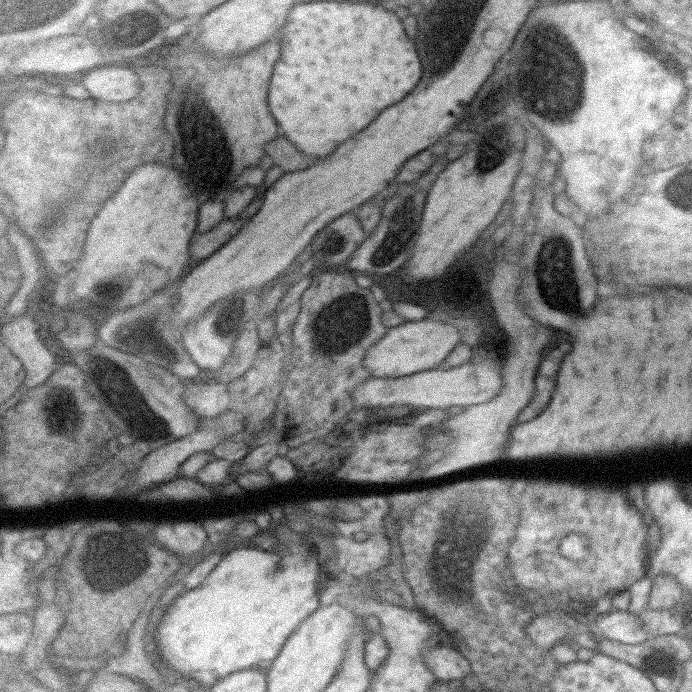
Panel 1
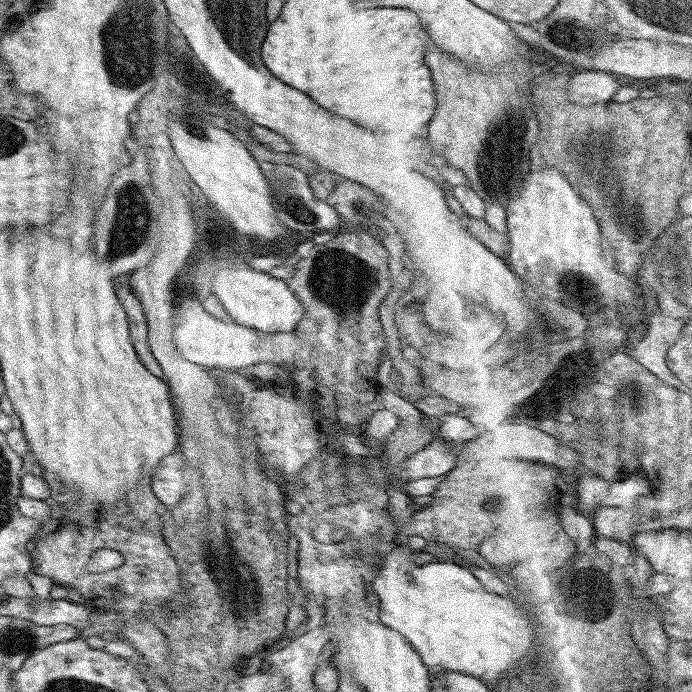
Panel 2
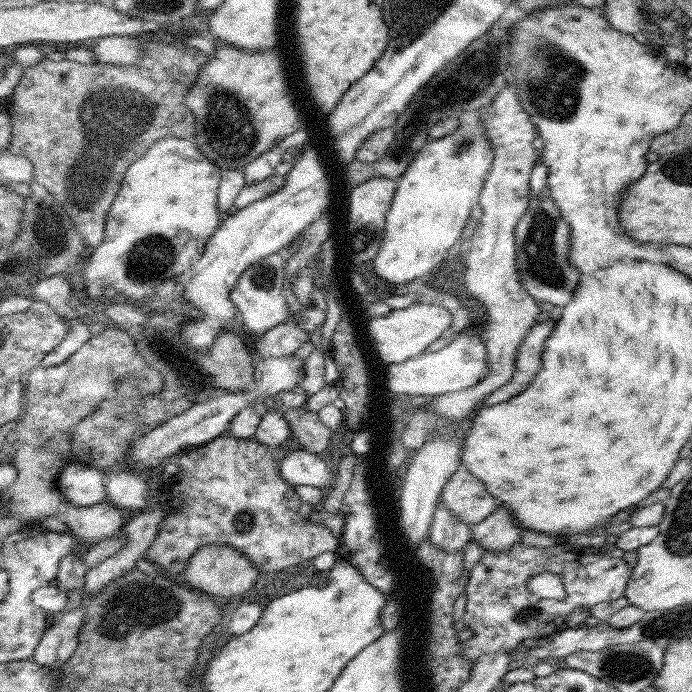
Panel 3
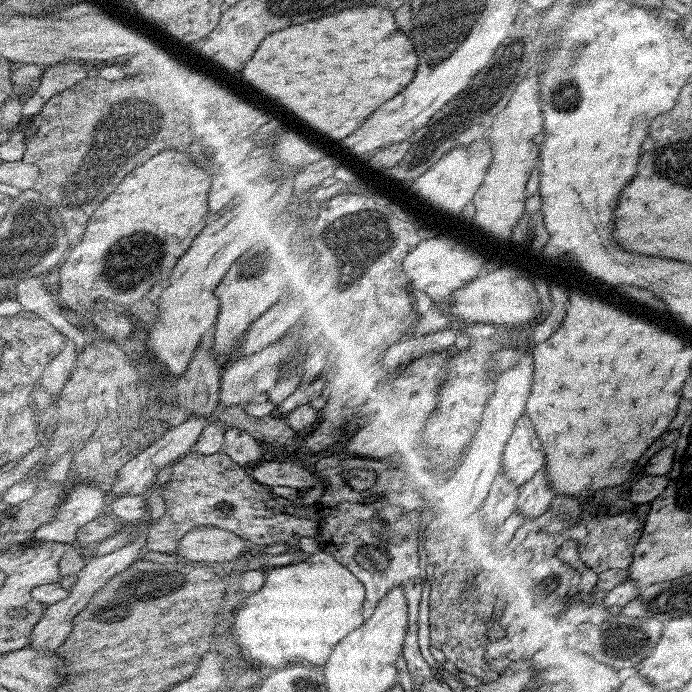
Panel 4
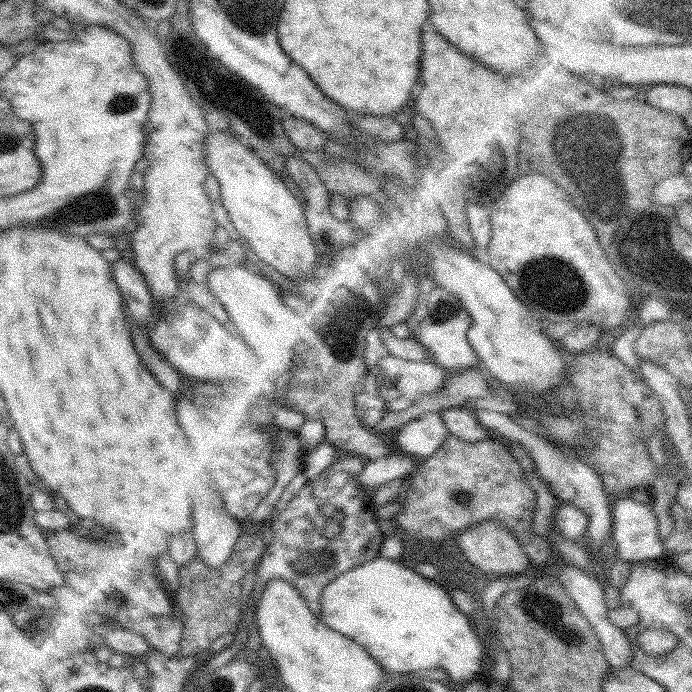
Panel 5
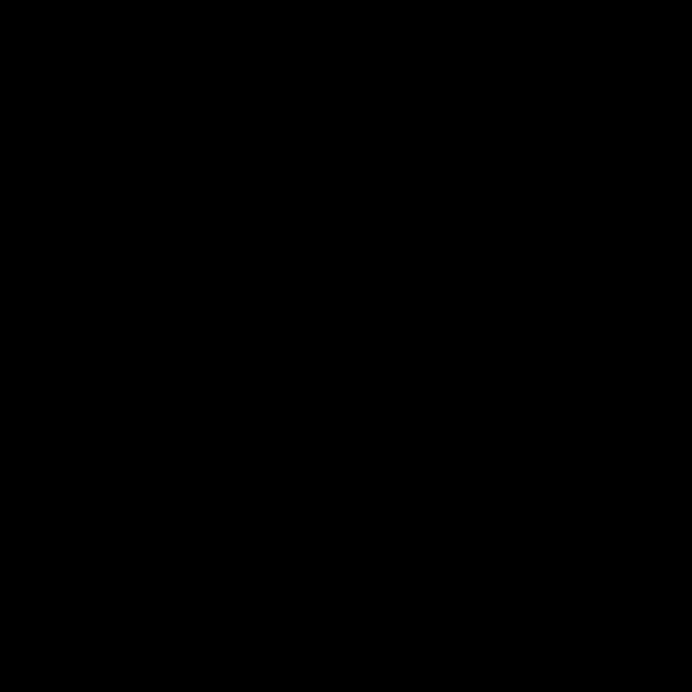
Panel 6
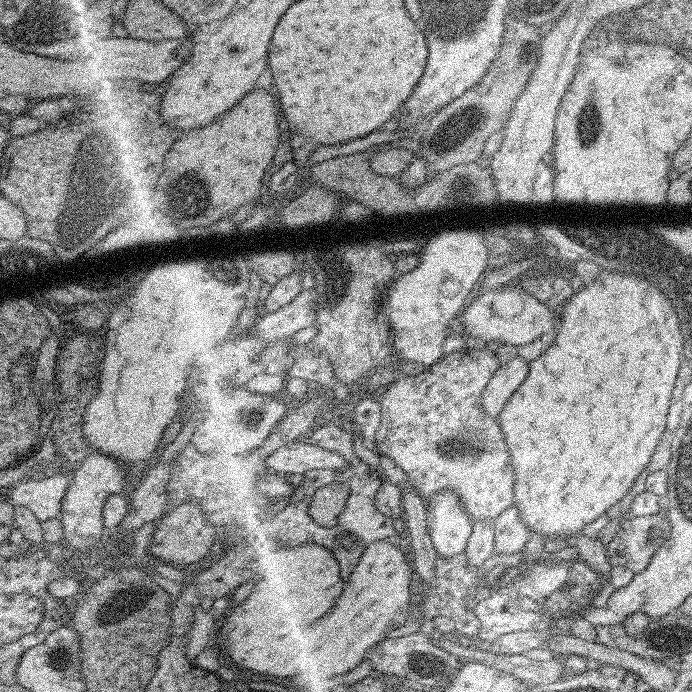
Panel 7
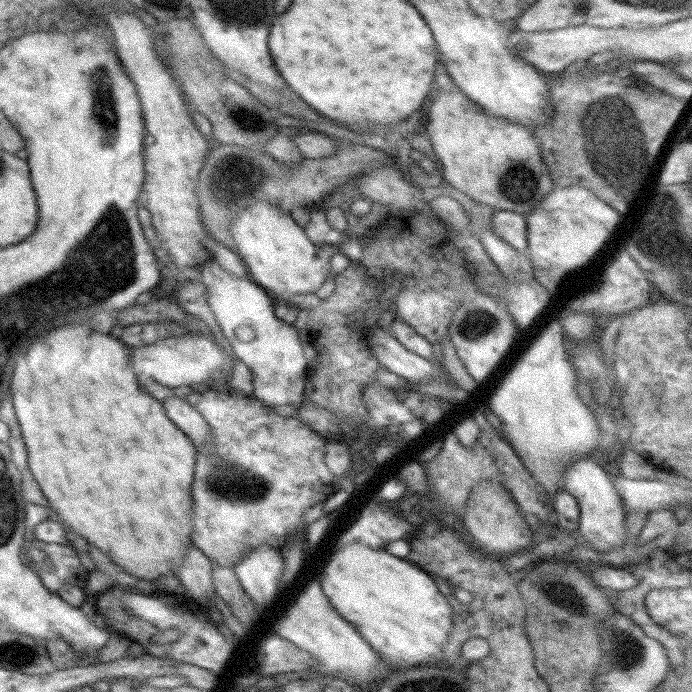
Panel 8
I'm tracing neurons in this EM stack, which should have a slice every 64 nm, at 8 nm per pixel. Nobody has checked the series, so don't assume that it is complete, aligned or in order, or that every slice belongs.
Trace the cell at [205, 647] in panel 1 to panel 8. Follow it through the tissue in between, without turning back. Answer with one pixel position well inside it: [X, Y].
[395, 609]

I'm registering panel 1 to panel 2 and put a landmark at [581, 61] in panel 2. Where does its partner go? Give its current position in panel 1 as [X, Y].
[124, 56]

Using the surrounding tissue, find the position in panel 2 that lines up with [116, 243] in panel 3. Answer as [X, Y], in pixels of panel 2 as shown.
[609, 274]

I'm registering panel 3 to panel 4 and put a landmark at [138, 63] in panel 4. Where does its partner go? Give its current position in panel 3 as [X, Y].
[112, 46]

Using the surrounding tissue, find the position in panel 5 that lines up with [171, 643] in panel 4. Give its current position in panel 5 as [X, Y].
[535, 674]

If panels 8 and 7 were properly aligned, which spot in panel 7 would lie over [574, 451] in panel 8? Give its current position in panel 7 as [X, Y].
[101, 452]

